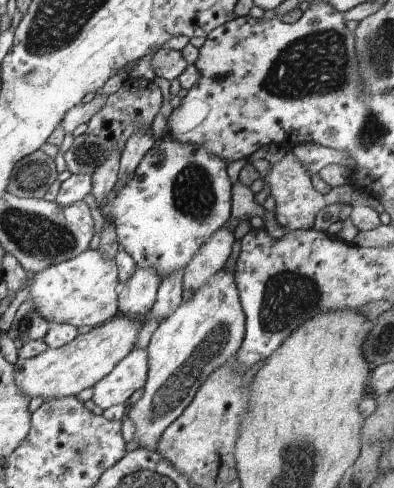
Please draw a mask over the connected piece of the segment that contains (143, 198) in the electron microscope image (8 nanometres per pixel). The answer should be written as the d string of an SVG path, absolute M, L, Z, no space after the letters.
M163 137L146 152L142 162L136 166L132 178L124 186L114 186L99 210L105 220L112 220L116 240L132 256L140 268L154 268L161 280L168 278L188 266L198 248L208 242L230 218L232 182L228 177L226 162L210 154L202 146L182 144Z

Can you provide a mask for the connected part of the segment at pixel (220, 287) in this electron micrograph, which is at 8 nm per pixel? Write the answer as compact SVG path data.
M224 266L210 276L210 280L196 288L192 298L164 318L152 334L146 347L149 369L148 380L142 388L144 394L128 413L139 448L157 450L161 434L192 404L206 378L242 346L246 319L236 286L236 267Z

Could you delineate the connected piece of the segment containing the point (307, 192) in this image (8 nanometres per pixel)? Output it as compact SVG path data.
M292 150L287 151L281 161L273 164L264 178L266 183L270 183L270 194L275 200L274 213L276 222L288 233L297 230L312 229L314 226L314 218L316 218L316 214L320 212L321 208L336 202L351 204L352 198L357 195L354 191L354 186L350 182L342 186L335 186L329 193L322 194L313 187L310 180L310 171L294 155Z

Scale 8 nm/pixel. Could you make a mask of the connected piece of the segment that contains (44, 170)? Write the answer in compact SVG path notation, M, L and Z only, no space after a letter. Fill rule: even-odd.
M40 148L12 168L7 190L22 198L43 199L58 174L54 158Z

